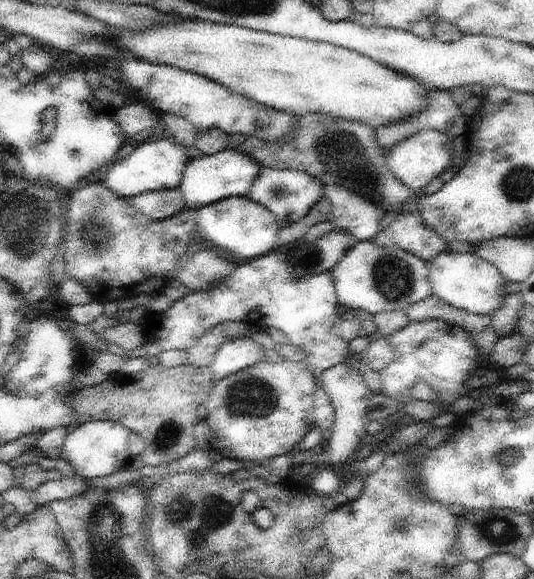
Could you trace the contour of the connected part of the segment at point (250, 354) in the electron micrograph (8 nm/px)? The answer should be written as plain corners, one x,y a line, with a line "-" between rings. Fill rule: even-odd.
250,337
227,341
219,348
210,364
214,382
265,360
269,360
265,348

